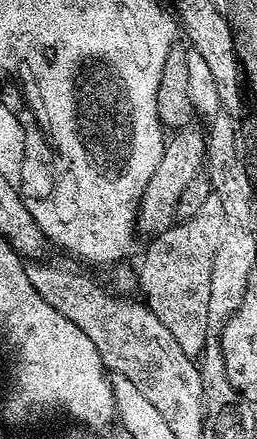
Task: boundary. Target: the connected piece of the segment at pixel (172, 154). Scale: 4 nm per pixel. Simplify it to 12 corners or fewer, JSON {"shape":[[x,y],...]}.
{"shape":[[184,126],[165,141],[136,208],[136,230],[155,236],[205,169],[205,131]]}

